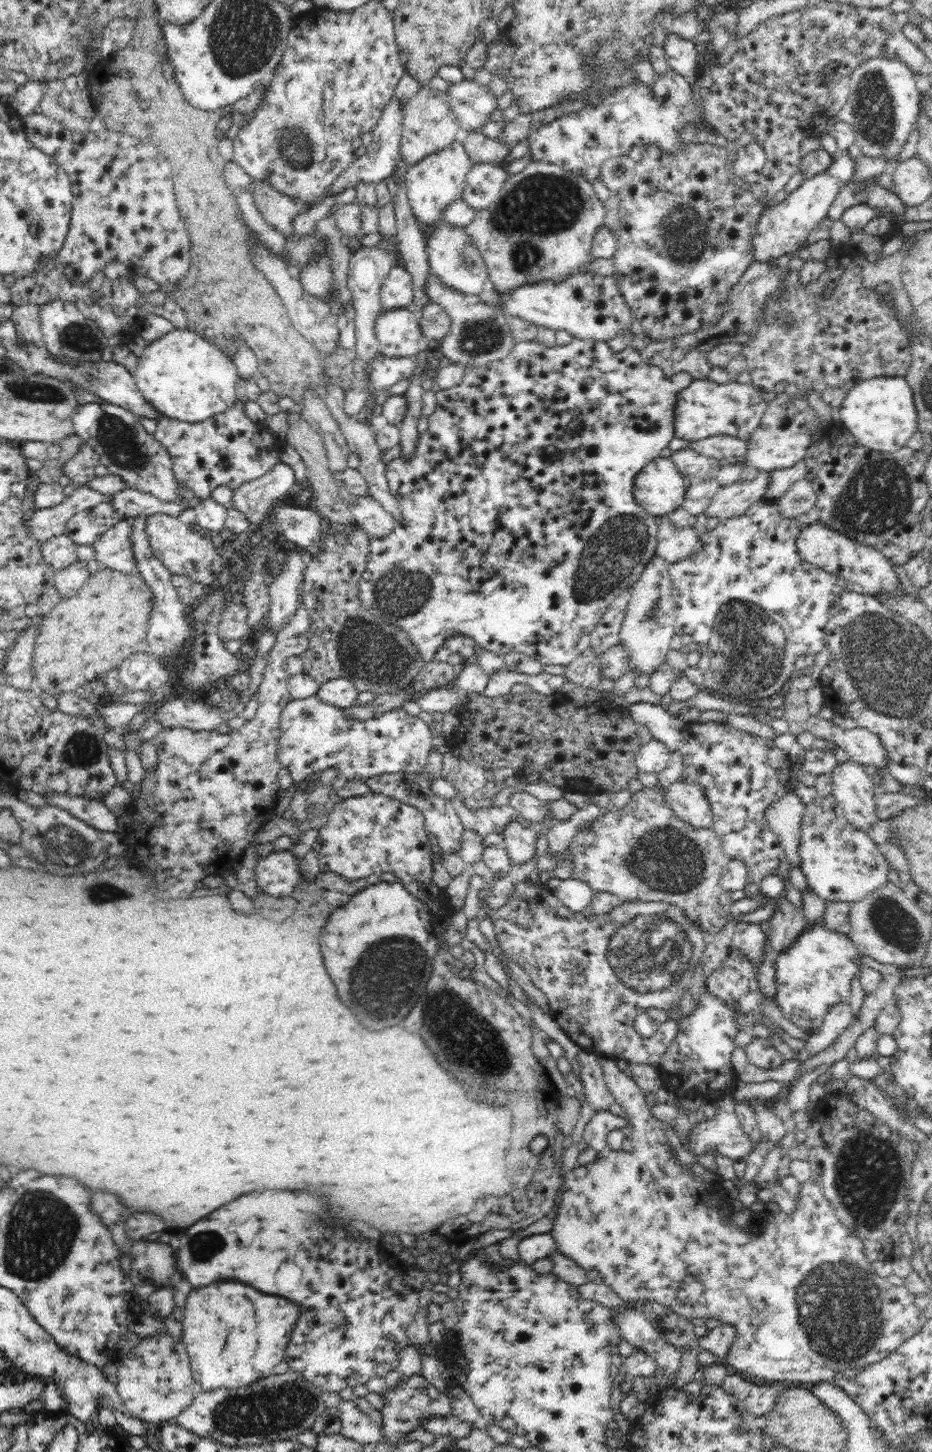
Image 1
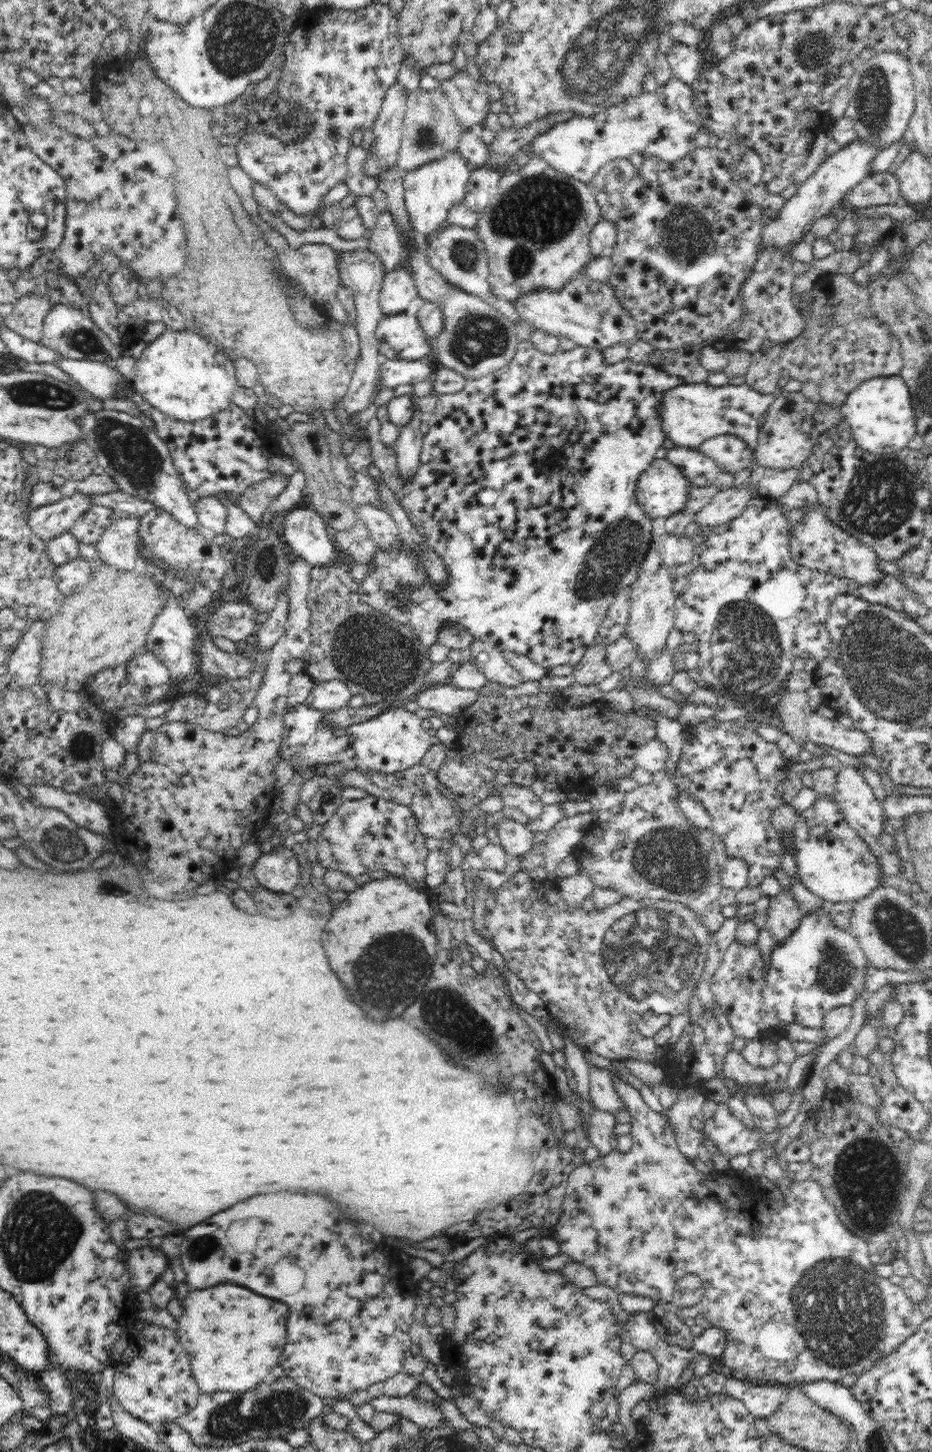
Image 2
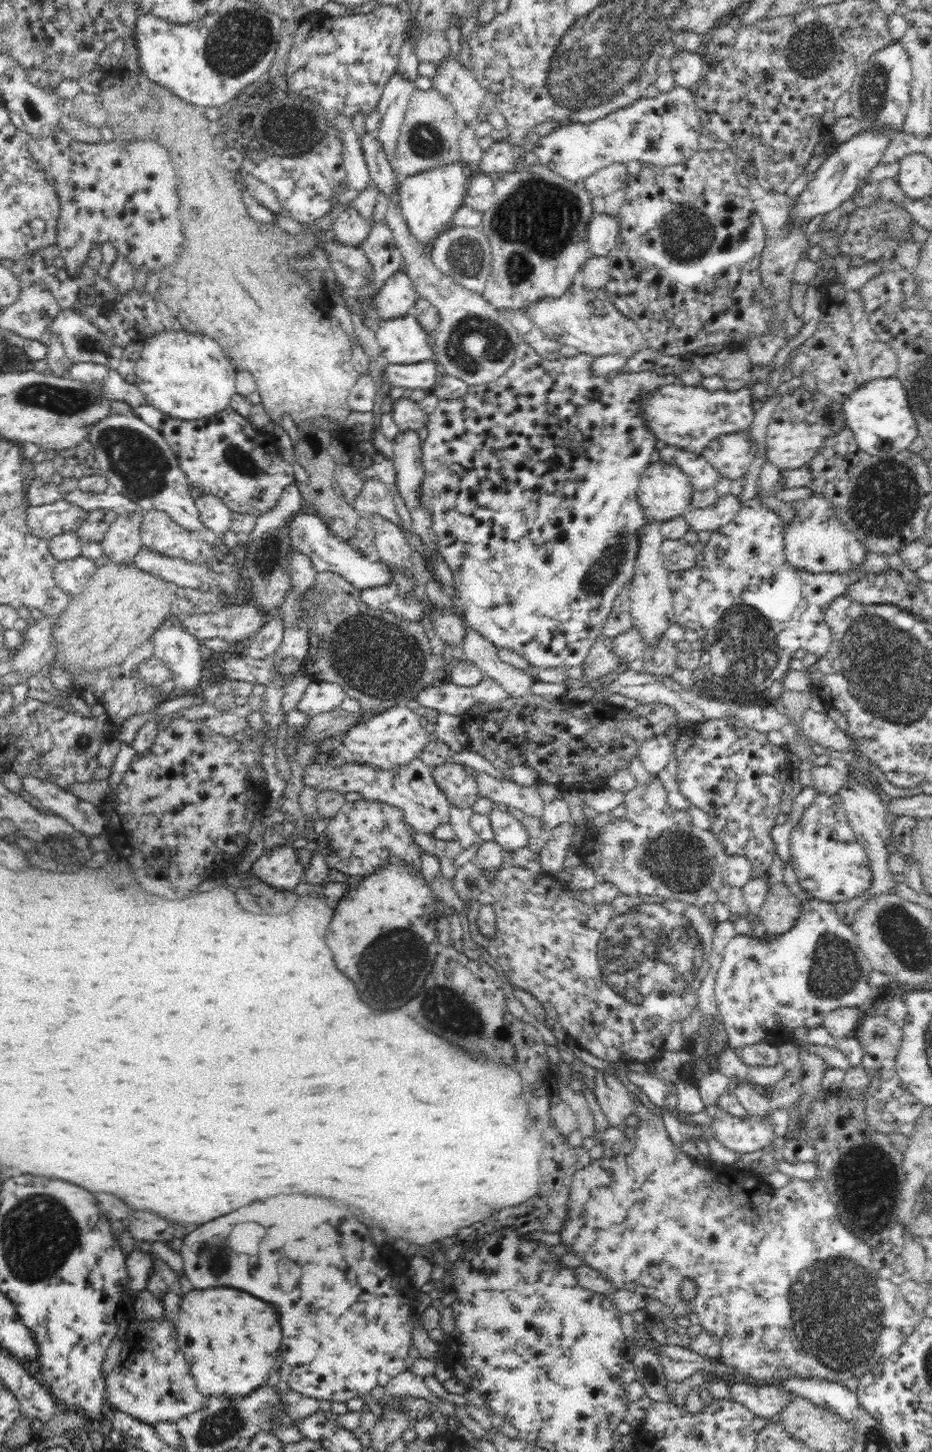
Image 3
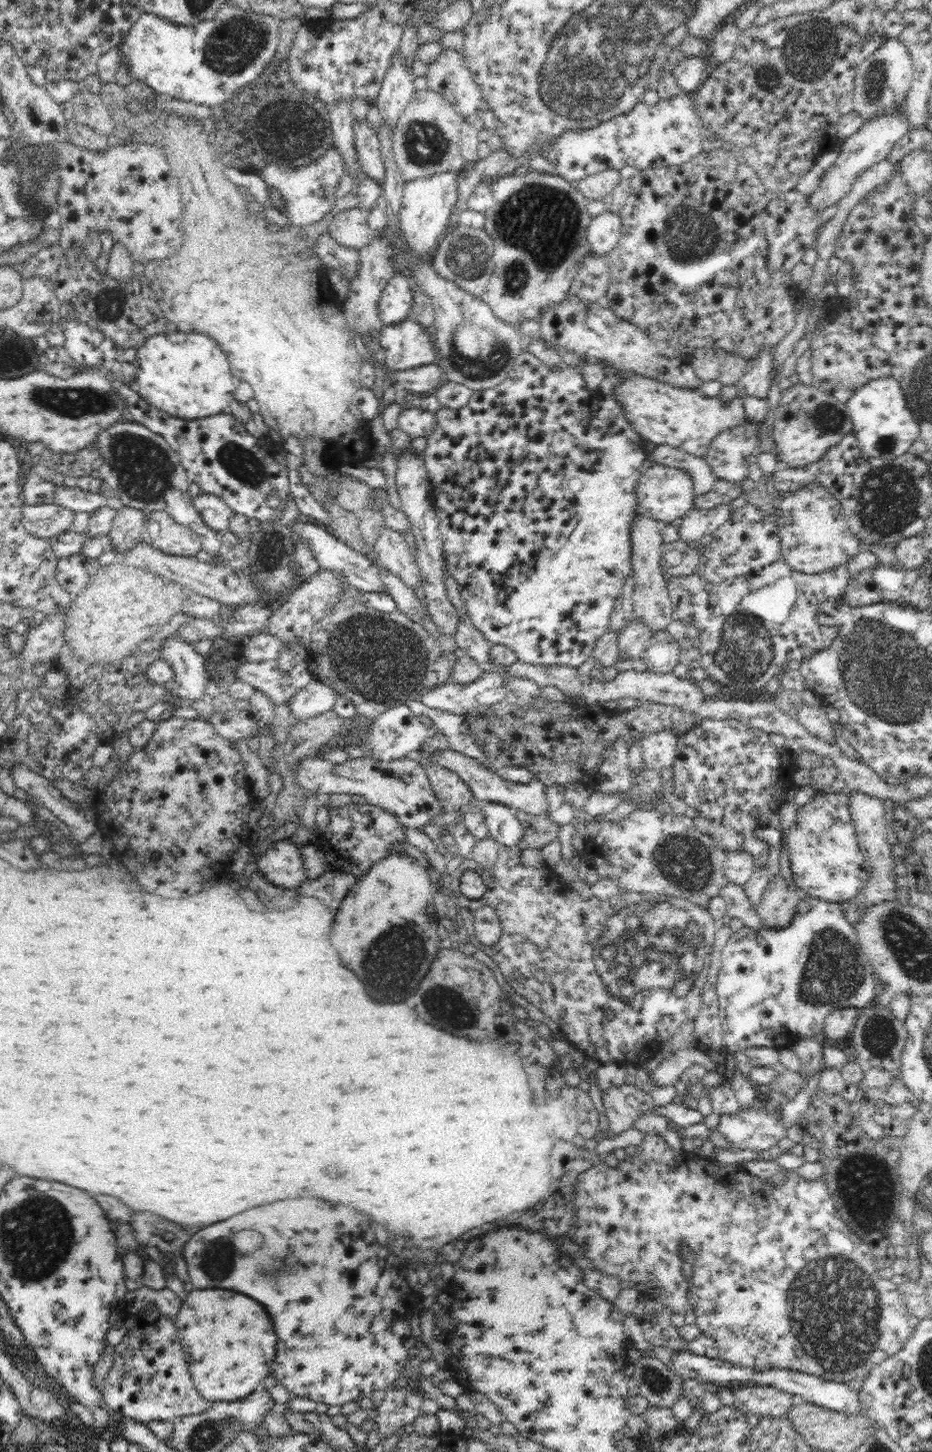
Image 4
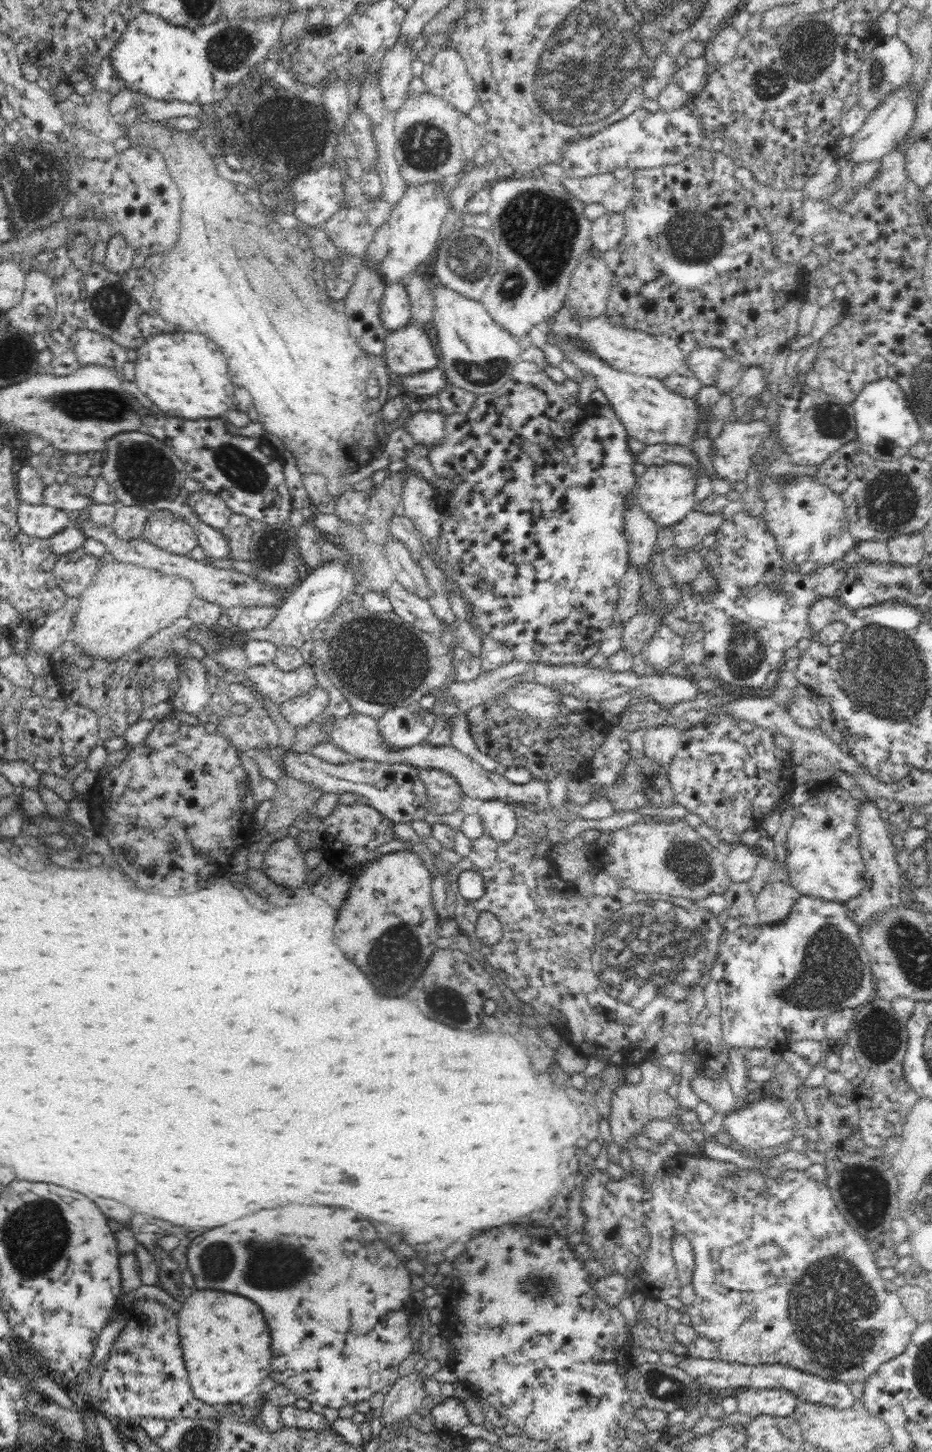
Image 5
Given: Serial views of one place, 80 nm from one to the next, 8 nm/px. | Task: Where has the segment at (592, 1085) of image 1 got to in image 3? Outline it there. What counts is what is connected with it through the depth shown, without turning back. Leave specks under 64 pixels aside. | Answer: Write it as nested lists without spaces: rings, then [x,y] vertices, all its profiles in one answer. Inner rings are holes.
[[[600,1070],[596,1076],[595,1097],[602,1112],[608,1117],[609,1126],[626,1128],[624,1121],[635,1114],[636,1108],[632,1094],[626,1086]]]

